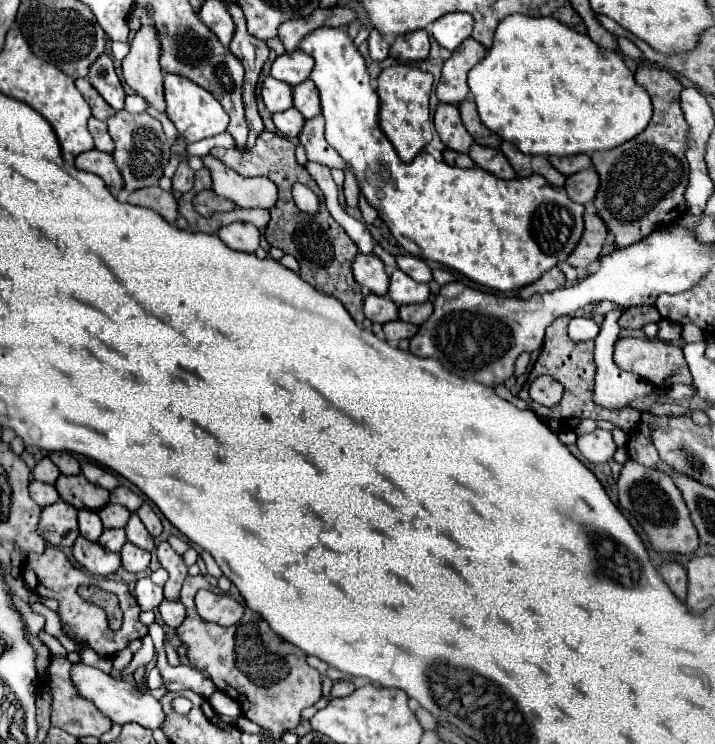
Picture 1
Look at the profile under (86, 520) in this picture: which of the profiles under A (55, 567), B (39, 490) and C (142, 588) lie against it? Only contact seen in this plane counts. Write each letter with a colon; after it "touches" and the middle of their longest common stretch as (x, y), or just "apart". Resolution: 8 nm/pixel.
A: apart
B: apart
C: apart

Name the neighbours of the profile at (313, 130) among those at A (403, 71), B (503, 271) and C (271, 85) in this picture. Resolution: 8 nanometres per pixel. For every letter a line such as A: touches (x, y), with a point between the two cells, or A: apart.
A: apart
B: touches (330, 144)
C: apart

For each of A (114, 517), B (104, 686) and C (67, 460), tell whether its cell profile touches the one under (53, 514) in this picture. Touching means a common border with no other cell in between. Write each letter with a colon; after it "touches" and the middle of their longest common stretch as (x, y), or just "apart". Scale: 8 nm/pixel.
A: apart
B: apart
C: apart

